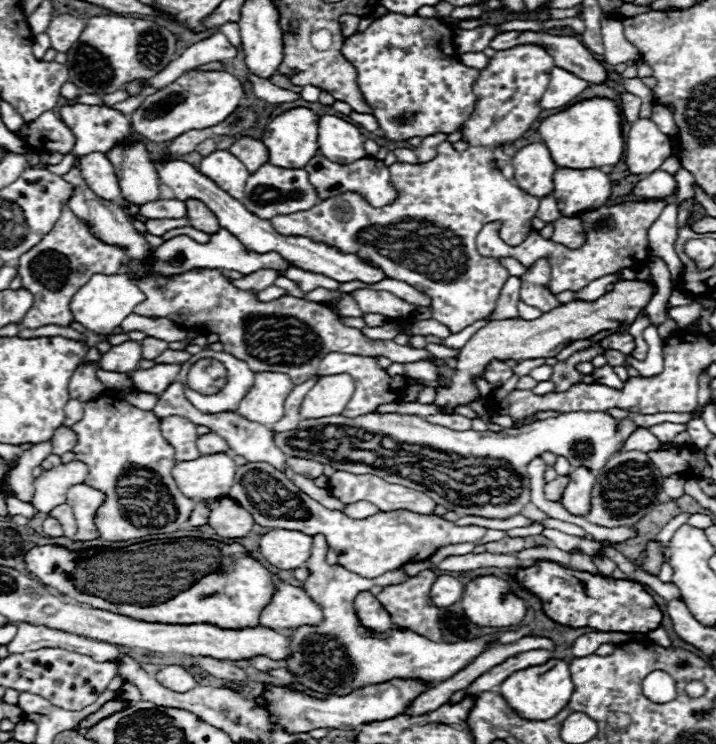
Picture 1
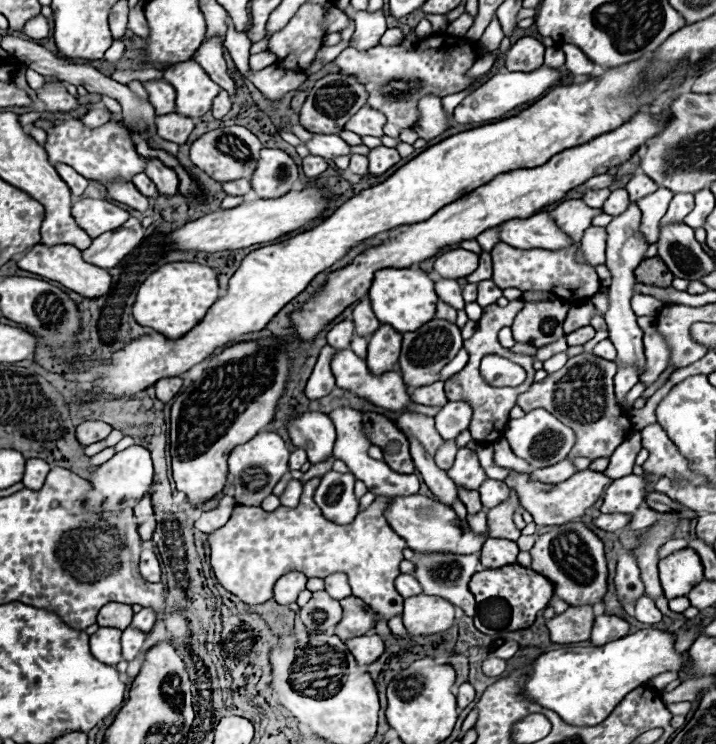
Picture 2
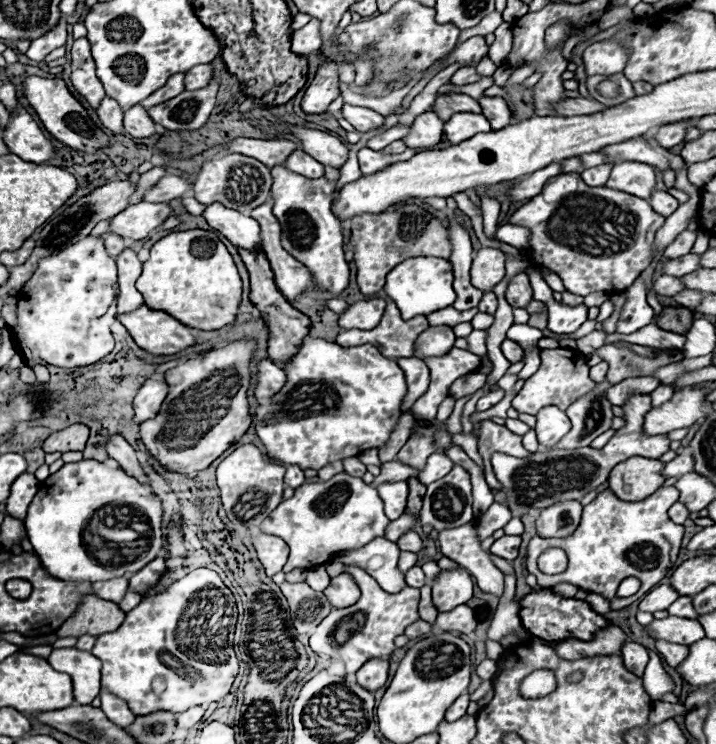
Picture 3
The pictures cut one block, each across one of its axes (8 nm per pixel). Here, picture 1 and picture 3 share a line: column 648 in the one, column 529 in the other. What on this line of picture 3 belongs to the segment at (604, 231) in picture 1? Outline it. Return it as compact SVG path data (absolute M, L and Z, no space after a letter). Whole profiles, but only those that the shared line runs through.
M580 180L578 190L560 202L546 202L542 194L534 196L514 212L510 224L520 224L532 230L530 258L534 264L558 274L568 292L586 296L590 292L626 290L652 262L652 236L662 228L664 220L666 218L656 214L642 198L606 186L586 186Z

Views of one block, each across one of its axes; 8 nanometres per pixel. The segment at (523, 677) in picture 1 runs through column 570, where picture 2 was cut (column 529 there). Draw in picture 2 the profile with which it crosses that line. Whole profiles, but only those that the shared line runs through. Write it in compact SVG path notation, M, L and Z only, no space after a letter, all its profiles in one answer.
M646 628L604 646L560 648L538 656L524 694L540 706L554 710L572 726L594 726L606 720L618 702L634 688L646 684L656 674L680 672L688 666L690 654L674 650L674 636L670 632Z

